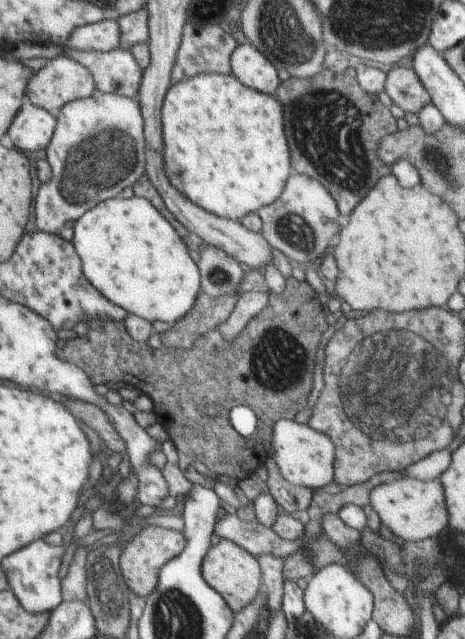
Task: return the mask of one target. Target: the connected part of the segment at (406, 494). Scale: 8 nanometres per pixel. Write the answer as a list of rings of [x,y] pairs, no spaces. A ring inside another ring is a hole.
[[[409,477],[398,478],[374,488],[369,500],[381,523],[395,538],[404,542],[422,544],[427,539],[438,538],[448,525],[443,487],[438,479],[420,481]]]

